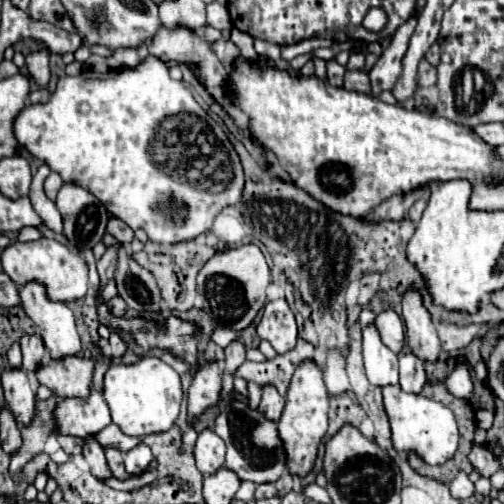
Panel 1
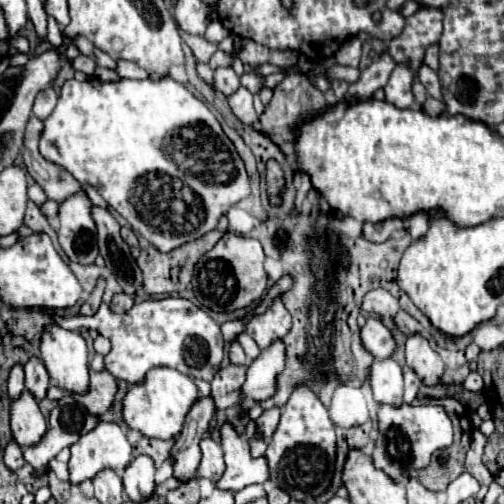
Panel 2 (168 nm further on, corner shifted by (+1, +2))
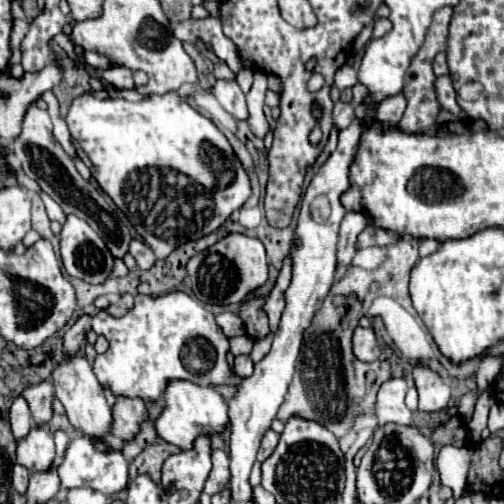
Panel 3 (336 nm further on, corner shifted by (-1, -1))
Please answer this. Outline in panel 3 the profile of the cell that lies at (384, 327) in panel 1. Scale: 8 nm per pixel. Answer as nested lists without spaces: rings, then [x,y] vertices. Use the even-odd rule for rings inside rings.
[[[357,326],[355,334],[353,334],[353,352],[363,362],[373,362],[379,358],[381,348],[379,348],[379,342],[375,338],[373,328]]]

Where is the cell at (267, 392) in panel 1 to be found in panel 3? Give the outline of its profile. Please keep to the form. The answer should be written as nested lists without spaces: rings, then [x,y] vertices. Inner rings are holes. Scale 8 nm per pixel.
[[[267,430],[267,432],[263,434],[263,438],[261,438],[261,448],[259,448],[257,460],[263,462],[267,456],[271,456],[271,452],[273,452],[275,446],[277,446],[277,442],[279,442],[279,434],[277,434],[275,430]]]

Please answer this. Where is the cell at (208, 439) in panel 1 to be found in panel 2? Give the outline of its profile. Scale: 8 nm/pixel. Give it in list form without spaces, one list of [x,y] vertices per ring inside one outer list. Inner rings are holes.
[[[205,437],[201,441],[201,451],[203,451],[203,459],[201,459],[197,475],[207,477],[209,481],[217,483],[221,479],[221,473],[225,471],[223,449],[221,449],[221,445],[217,441],[213,441],[211,437]]]

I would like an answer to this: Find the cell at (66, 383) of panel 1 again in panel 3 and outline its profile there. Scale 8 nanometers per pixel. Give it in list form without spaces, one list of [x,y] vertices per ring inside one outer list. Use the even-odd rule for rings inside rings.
[[[117,396],[111,412],[113,412],[111,434],[117,436],[119,440],[131,440],[139,432],[139,424],[147,414],[145,402],[141,398],[127,396]]]

